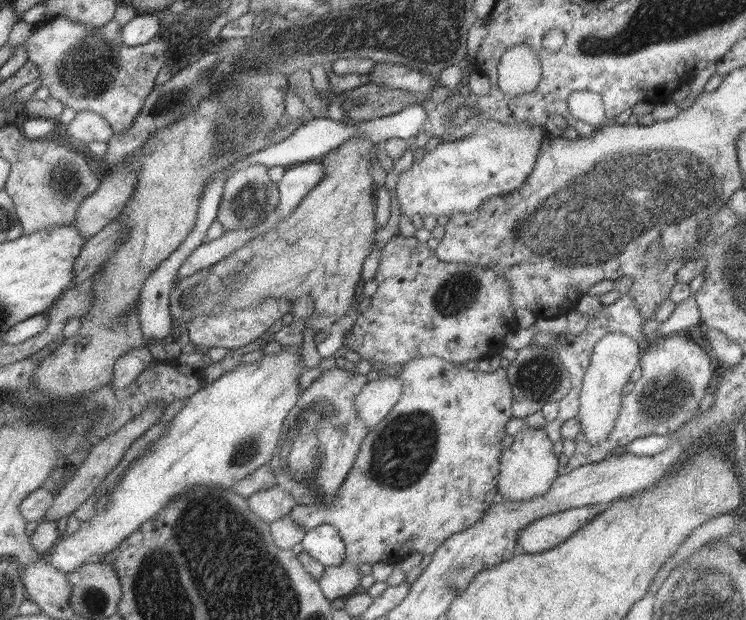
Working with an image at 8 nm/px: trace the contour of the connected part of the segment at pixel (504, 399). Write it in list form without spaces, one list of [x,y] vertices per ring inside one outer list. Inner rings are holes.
[[[425,356],[423,358],[414,358],[403,364],[399,374],[396,374],[394,377],[401,384],[401,395],[394,404],[394,407],[373,428],[368,429],[368,433],[361,441],[360,449],[349,472],[345,475],[342,484],[337,487],[333,500],[328,505],[321,503],[314,505],[296,504],[287,514],[290,516],[291,522],[297,528],[301,526],[301,530],[305,532],[311,530],[311,528],[315,528],[315,526],[319,526],[321,523],[329,524],[338,531],[338,535],[344,542],[344,559],[341,559],[338,565],[325,566],[323,574],[317,579],[323,596],[330,601],[335,600],[335,598],[345,598],[346,594],[351,594],[353,590],[359,588],[359,579],[361,578],[359,572],[360,564],[364,562],[371,565],[381,561],[392,562],[414,552],[421,553],[426,560],[446,538],[461,532],[461,530],[466,530],[469,526],[473,526],[477,522],[477,519],[495,503],[493,502],[493,496],[497,493],[496,484],[502,453],[501,439],[505,435],[504,428],[506,422],[513,417],[510,409],[513,395],[511,395],[511,386],[509,385],[509,381],[507,381],[506,369],[499,366],[495,371],[485,373],[479,371],[479,369],[474,371],[467,370],[461,364],[453,364],[436,356]]]

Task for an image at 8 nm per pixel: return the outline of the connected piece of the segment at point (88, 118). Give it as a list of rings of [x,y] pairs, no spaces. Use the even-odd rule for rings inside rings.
[[[76,111],[74,118],[60,130],[67,133],[73,145],[85,147],[88,142],[107,142],[112,135],[112,128],[96,112]]]

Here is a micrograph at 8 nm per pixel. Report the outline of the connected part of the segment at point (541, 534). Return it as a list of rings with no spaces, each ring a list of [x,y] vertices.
[[[582,506],[545,515],[529,522],[516,538],[516,552],[538,553],[553,548],[573,531],[585,526],[590,518],[601,512],[602,506]]]

